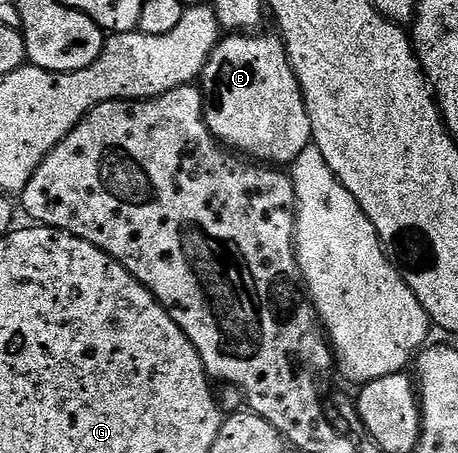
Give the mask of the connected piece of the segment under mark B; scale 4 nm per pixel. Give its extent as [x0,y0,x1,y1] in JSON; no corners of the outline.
[198,35,312,166]

